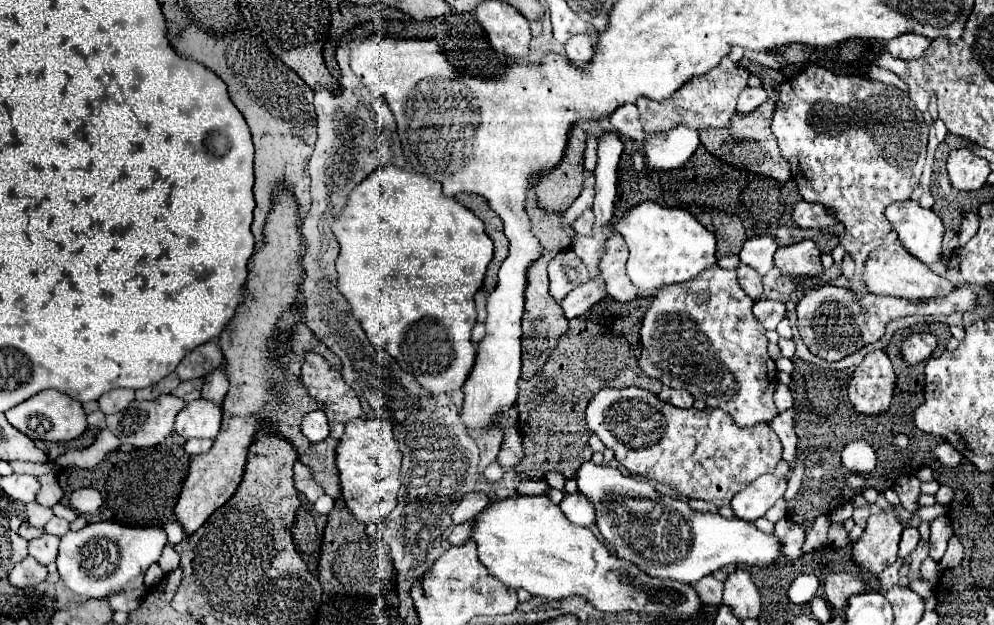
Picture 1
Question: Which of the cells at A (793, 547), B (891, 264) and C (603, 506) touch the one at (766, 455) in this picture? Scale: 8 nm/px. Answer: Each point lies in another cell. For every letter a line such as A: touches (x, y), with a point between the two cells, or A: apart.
A: apart
B: apart
C: touches (633, 475)

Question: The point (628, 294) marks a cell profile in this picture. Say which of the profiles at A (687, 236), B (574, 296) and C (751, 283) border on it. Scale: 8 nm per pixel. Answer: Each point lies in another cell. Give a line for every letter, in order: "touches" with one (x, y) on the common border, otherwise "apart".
A: touches (627, 257)
B: touches (605, 282)
C: apart

